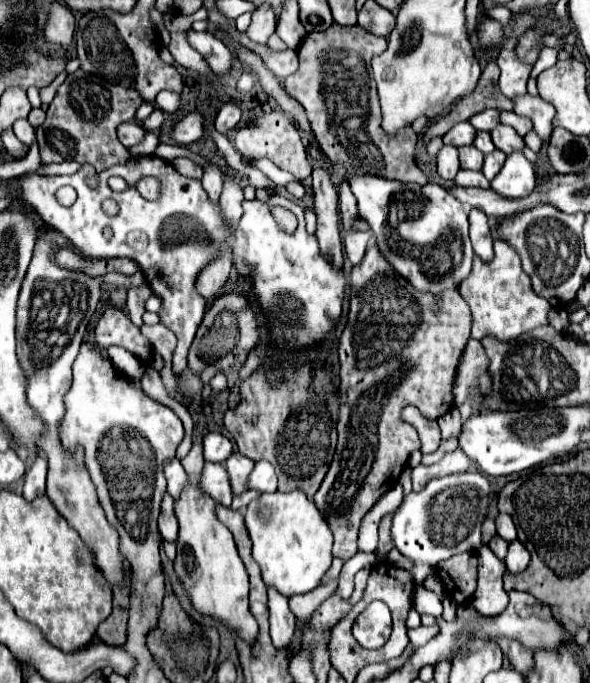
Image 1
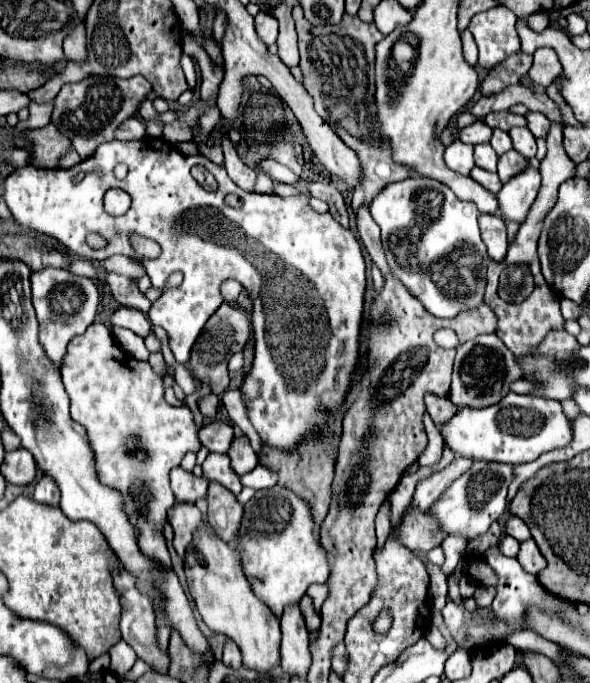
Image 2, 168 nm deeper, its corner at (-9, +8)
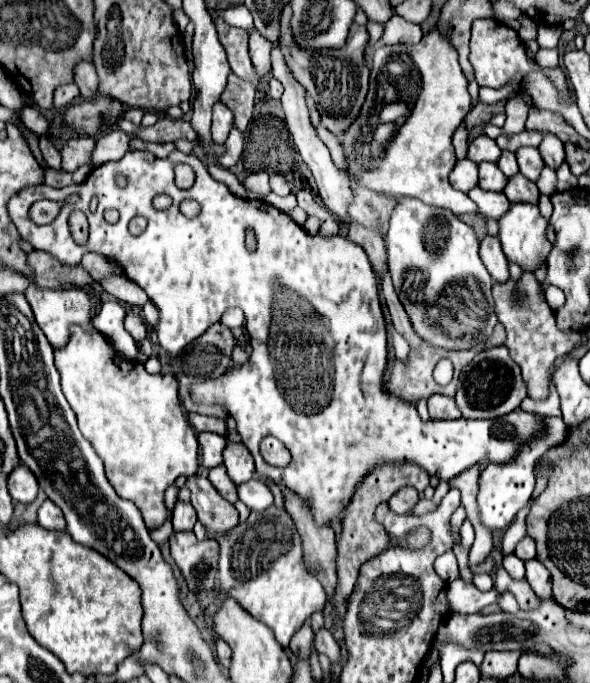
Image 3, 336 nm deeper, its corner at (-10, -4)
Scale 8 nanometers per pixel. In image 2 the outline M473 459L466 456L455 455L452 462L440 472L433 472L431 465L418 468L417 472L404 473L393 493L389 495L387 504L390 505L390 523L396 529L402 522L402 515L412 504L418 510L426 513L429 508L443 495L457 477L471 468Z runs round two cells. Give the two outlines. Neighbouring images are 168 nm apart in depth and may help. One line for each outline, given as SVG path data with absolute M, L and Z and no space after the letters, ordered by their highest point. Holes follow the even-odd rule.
M455 455L452 462L443 468L440 472L434 472L430 476L420 479L416 485L412 505L418 507L418 510L426 513L429 508L443 495L457 477L471 468L473 459L467 459L466 456Z
M427 465L418 468L414 474L404 473L397 487L393 489L393 493L389 495L387 504L390 505L390 523L393 530L400 525L402 515L409 509L418 481L430 476L431 472L433 472L433 468L431 468L431 465Z

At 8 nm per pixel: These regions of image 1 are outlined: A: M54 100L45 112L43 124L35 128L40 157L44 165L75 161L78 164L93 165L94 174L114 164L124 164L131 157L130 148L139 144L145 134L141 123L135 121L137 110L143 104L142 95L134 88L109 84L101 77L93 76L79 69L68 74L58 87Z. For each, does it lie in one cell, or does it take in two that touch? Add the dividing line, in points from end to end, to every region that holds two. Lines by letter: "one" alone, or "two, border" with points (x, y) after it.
A: two, border (134, 121), (125, 121), (116, 129), (117, 139), (127, 149)

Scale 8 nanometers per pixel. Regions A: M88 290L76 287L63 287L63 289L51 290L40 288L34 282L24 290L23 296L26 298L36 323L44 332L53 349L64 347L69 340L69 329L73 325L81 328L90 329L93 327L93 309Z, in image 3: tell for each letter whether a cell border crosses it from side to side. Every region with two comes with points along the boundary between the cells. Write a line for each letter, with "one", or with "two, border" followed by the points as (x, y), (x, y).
A: one

